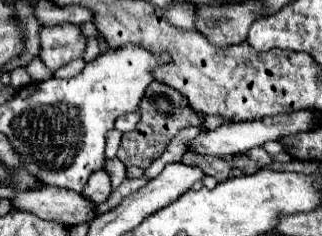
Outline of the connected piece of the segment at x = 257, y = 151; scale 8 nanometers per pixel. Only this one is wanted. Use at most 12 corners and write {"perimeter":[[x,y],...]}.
{"perimeter":[[261,146],[245,155],[258,162],[261,167],[271,163],[269,154]]}

